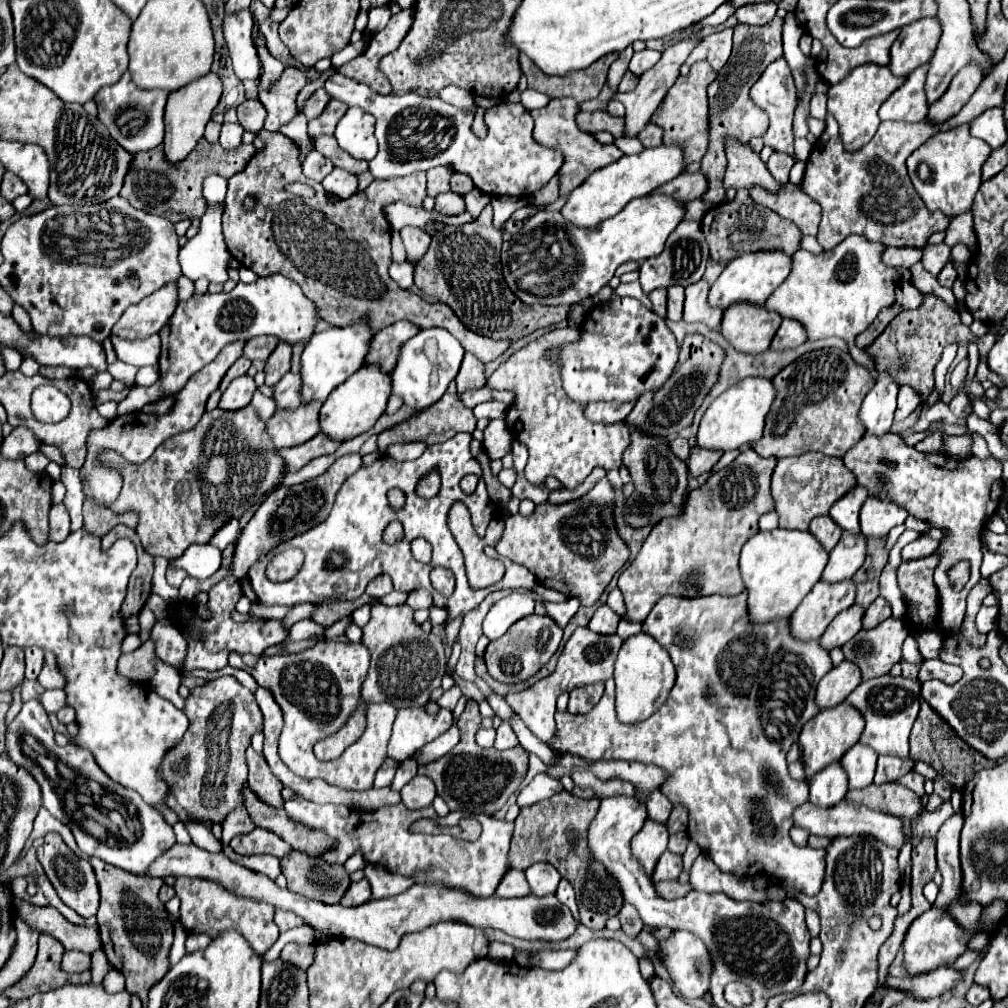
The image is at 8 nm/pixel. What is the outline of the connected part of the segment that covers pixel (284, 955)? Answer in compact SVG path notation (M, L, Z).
M290 942L280 952L280 960L290 962L290 964L300 966L302 970L306 970L312 964L312 946L300 946L300 944Z

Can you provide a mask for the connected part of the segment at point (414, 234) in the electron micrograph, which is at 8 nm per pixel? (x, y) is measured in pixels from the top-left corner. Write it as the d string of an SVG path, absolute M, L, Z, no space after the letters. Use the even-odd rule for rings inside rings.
M412 226L402 228L400 236L402 236L402 242L408 252L408 262L414 266L426 254L432 238L428 234L424 234L422 228L412 228Z

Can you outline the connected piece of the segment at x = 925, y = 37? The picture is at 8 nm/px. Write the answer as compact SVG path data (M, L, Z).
M936 18L916 20L904 26L890 48L890 70L894 76L908 76L918 66L926 64L940 38Z

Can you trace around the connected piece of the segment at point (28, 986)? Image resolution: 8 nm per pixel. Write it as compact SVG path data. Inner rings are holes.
M40 934L38 956L34 966L20 982L16 982L4 994L16 1002L16 1000L30 998L32 994L38 994L38 992L48 992L52 988L80 982L80 974L74 974L72 978L72 974L62 970L62 954L64 954L64 946L56 938Z

